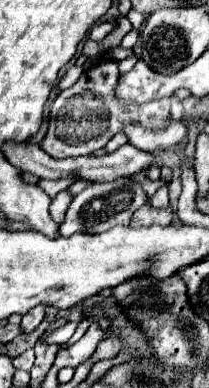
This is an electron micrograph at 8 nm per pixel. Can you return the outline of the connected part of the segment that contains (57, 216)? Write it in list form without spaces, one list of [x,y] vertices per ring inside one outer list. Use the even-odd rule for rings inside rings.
[[[62,191],[58,193],[54,199],[52,199],[52,205],[50,205],[50,213],[52,213],[52,219],[56,223],[62,223],[64,221],[64,213],[68,209],[68,205],[72,203],[72,195],[68,191]]]

